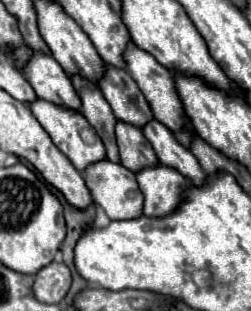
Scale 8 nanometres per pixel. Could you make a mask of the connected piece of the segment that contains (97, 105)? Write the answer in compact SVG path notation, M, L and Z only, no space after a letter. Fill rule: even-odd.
M71 77L81 101L83 101L83 115L85 119L91 123L91 127L97 131L97 135L103 139L105 149L107 149L107 157L113 163L121 163L119 161L119 147L117 147L117 137L115 137L115 125L117 125L117 117L113 115L109 103L105 101L103 93L95 89L95 85L91 85L89 81L81 79L81 77Z

